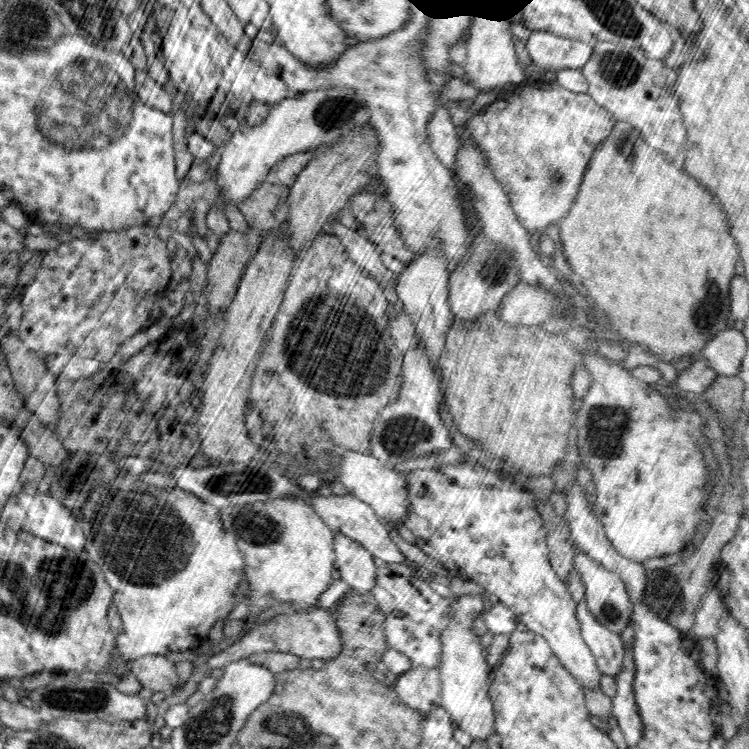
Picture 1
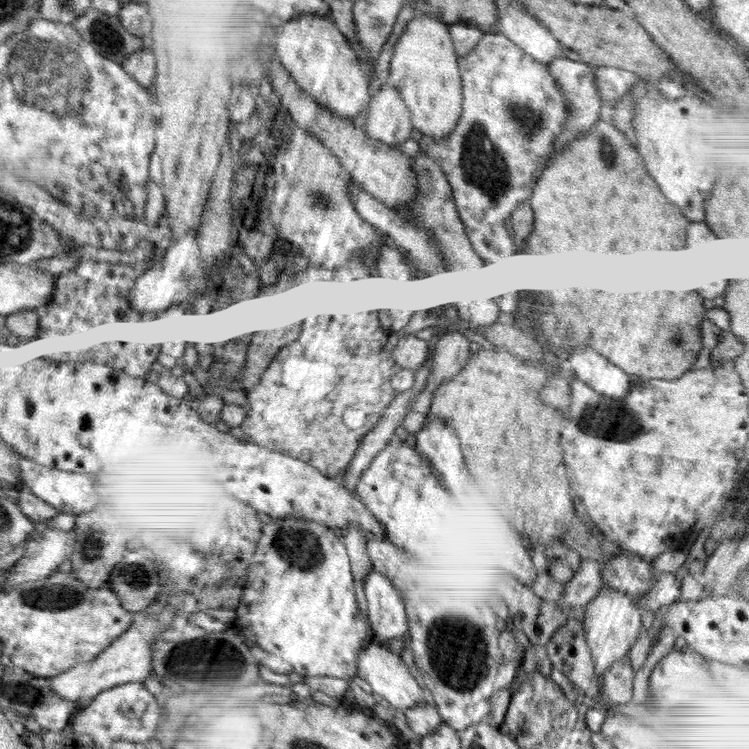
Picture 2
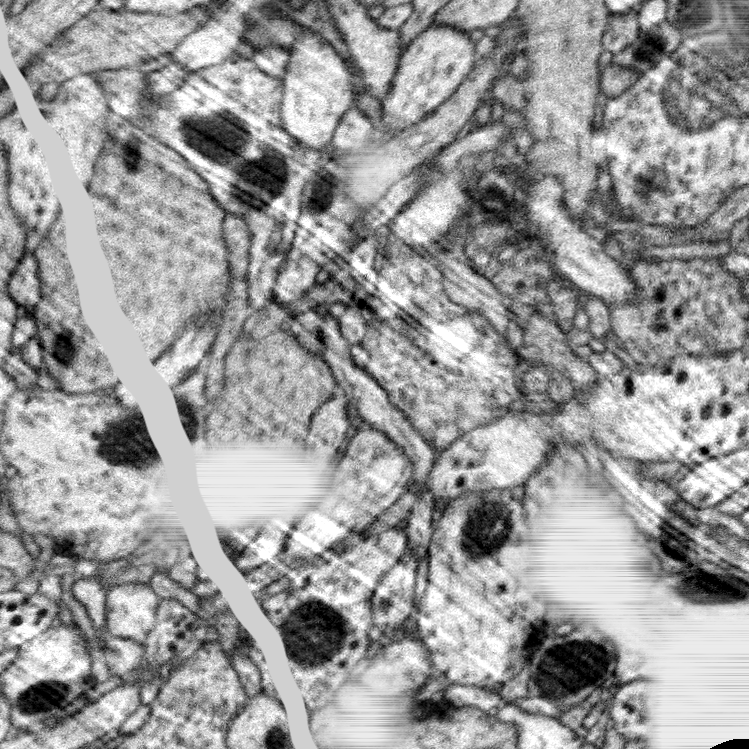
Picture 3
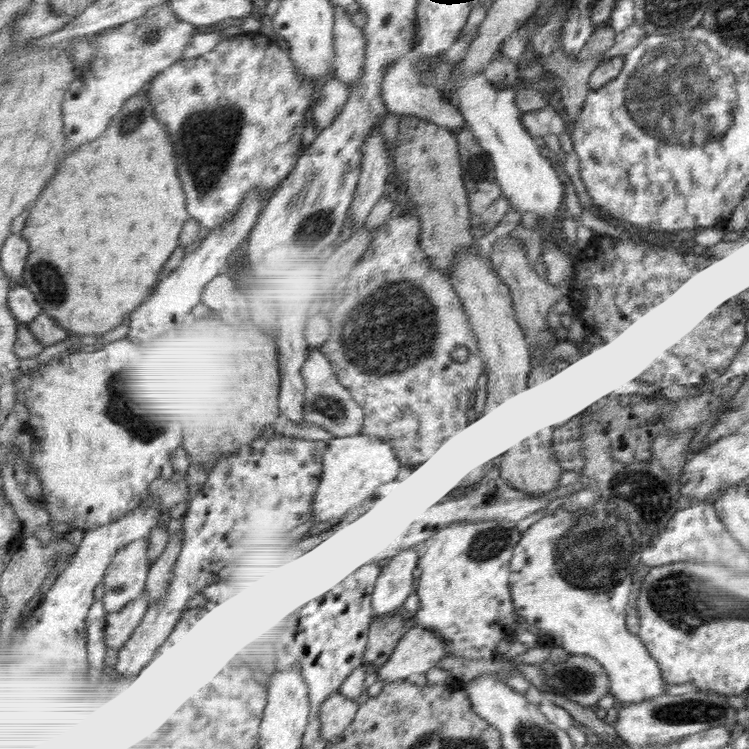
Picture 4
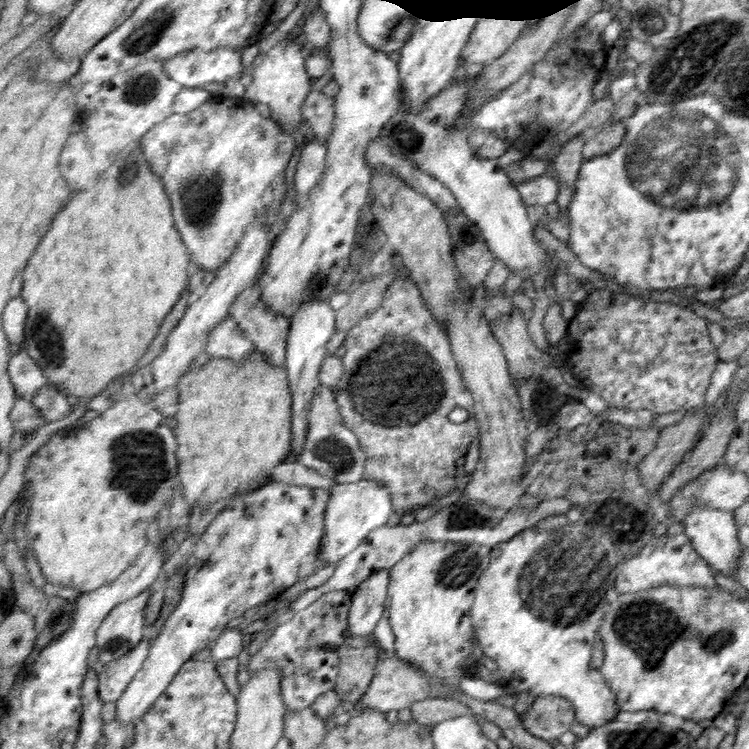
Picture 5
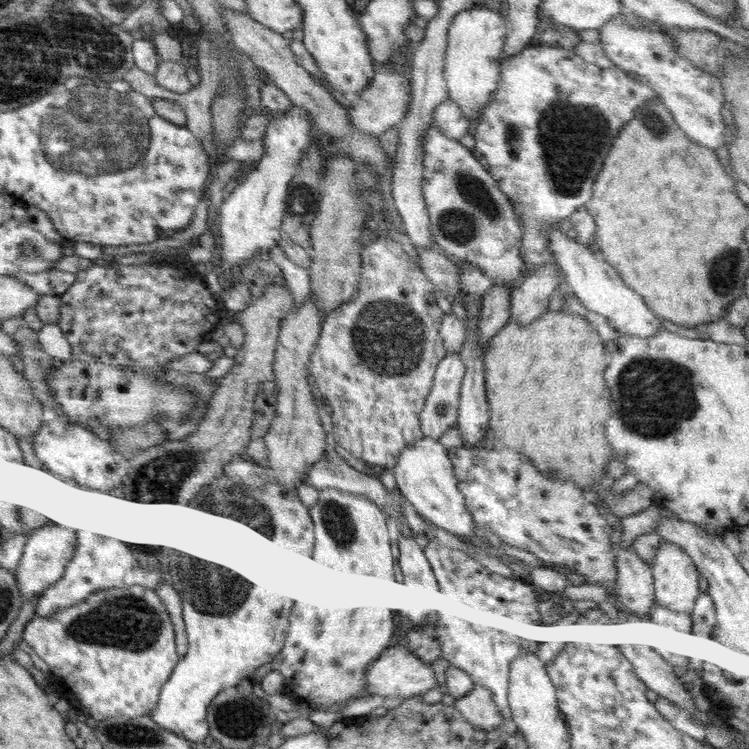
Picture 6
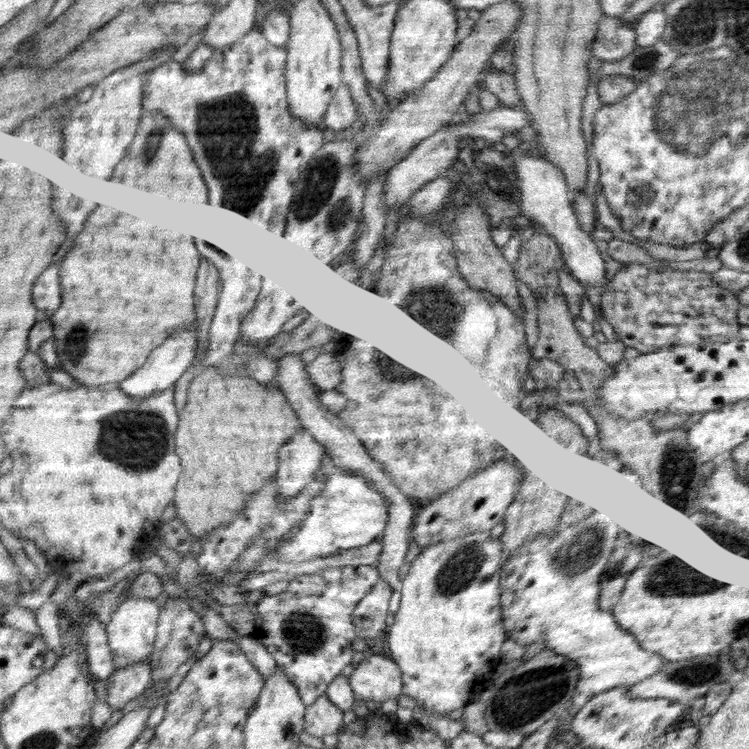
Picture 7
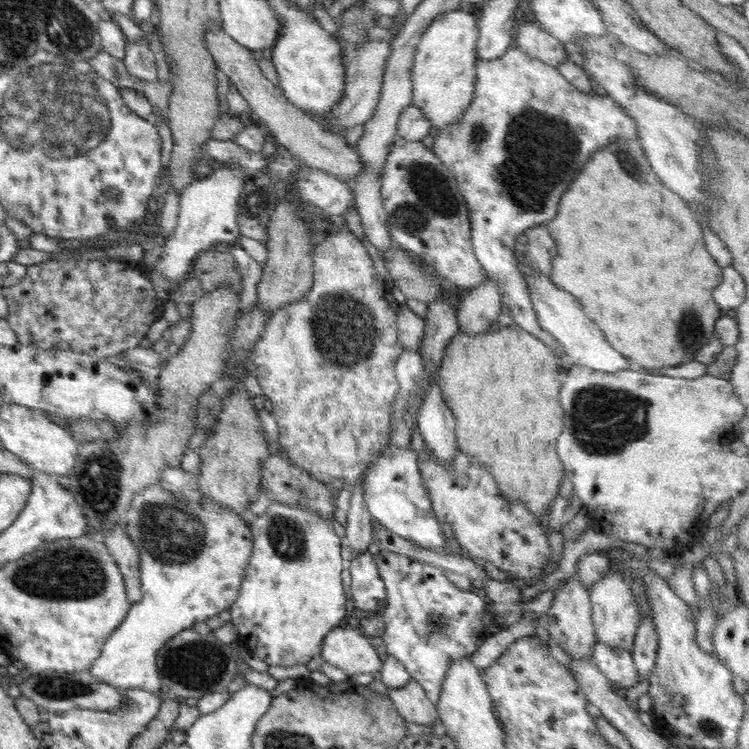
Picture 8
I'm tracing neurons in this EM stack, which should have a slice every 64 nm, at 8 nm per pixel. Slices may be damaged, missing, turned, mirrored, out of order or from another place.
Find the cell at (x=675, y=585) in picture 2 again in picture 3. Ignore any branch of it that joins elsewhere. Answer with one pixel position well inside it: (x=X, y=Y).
(x=90, y=594)

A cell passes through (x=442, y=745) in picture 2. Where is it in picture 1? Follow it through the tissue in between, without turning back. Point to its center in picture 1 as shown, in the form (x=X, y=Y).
(x=420, y=690)

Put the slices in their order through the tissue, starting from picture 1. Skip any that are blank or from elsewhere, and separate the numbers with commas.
1, 5, 4, 6, 8, 7, 3, 2

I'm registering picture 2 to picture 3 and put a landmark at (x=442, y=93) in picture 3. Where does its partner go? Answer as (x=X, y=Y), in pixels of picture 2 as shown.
(x=305, y=75)

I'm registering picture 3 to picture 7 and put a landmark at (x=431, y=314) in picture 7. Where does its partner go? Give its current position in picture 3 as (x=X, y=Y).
(x=416, y=319)

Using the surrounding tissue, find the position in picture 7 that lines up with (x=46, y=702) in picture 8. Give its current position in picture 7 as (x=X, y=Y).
(x=698, y=687)

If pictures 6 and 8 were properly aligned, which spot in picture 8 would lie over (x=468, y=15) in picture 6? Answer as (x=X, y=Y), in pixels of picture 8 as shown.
(x=447, y=15)

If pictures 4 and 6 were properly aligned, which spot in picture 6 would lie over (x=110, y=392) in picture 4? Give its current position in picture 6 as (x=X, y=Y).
(x=683, y=384)

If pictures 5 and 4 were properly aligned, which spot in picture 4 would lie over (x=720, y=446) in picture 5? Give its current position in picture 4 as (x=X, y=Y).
(x=739, y=418)

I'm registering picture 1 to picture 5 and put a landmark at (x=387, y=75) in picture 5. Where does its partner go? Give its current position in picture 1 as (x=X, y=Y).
(x=361, y=56)

